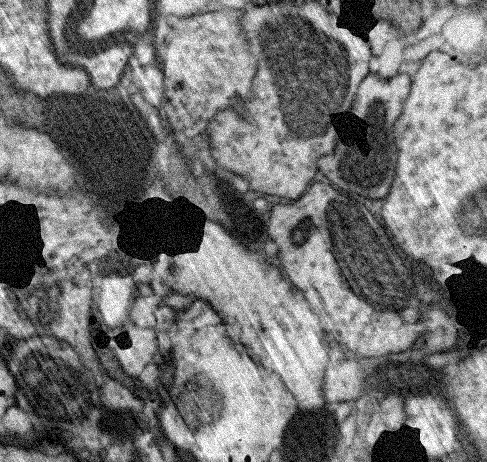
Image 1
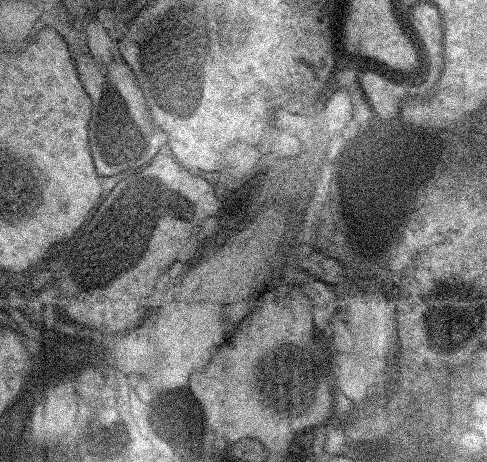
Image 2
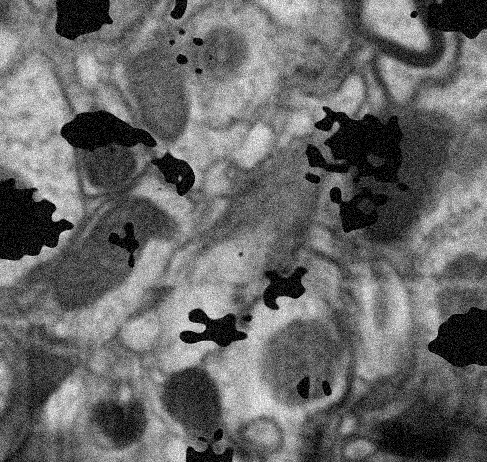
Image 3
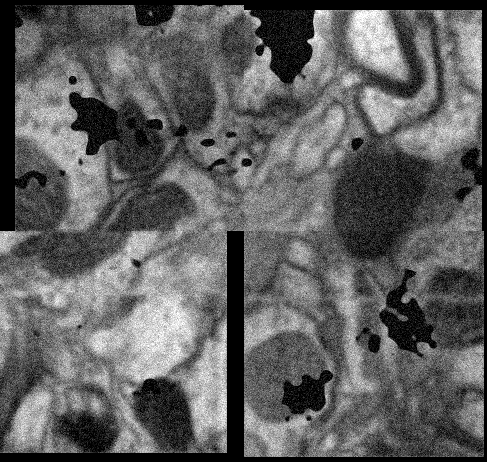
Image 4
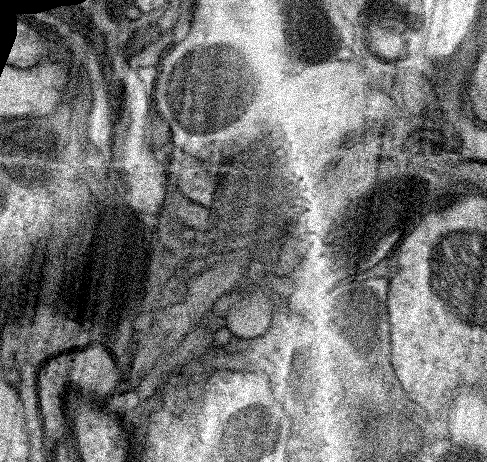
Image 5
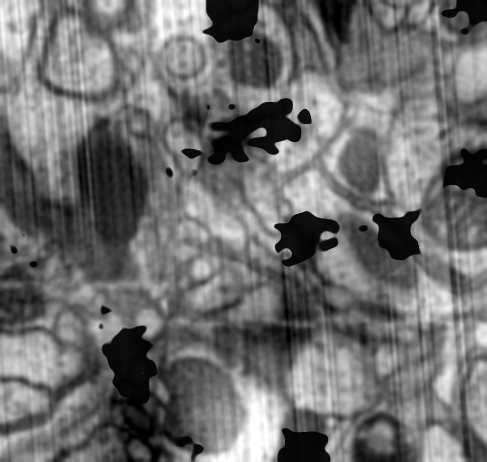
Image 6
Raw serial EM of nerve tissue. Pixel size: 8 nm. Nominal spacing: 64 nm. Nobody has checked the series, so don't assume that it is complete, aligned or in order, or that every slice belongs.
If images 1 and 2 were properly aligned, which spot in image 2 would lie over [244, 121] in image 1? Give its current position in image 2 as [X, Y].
[241, 97]

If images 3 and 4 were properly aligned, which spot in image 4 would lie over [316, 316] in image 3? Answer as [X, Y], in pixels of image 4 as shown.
[298, 331]

